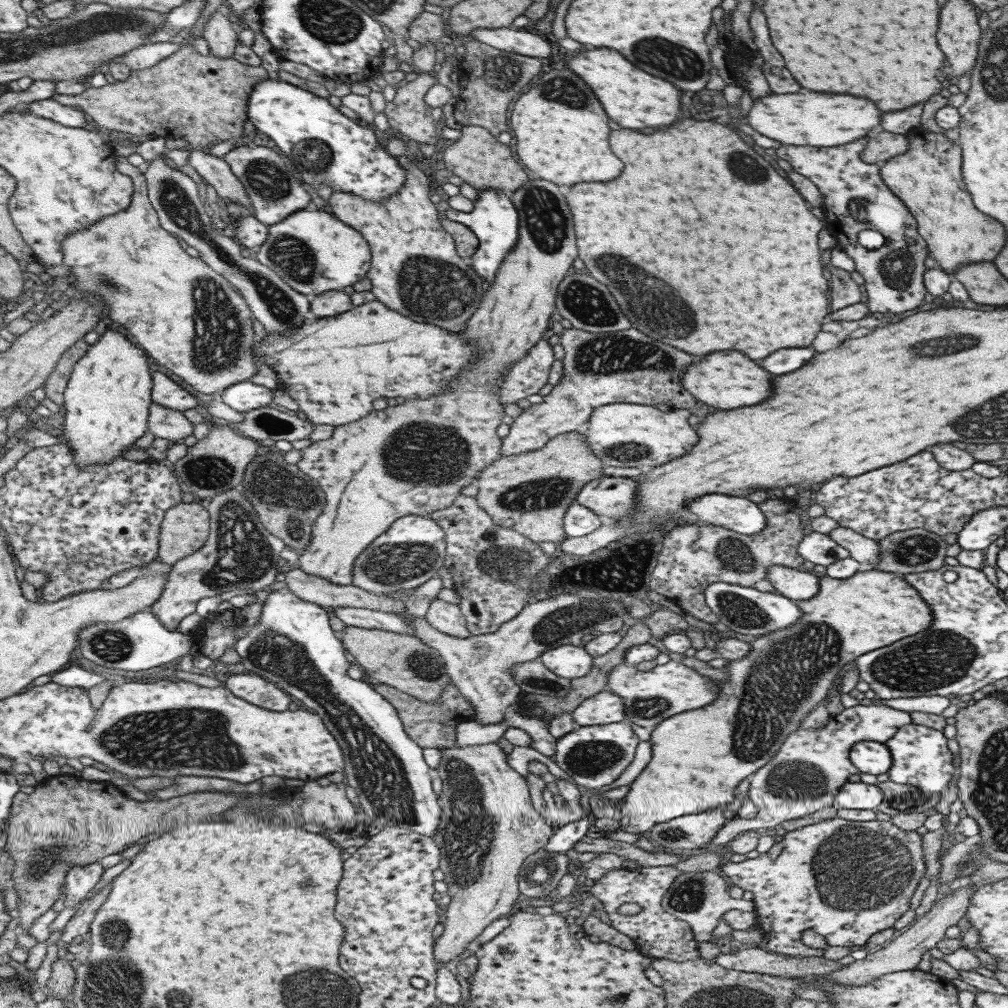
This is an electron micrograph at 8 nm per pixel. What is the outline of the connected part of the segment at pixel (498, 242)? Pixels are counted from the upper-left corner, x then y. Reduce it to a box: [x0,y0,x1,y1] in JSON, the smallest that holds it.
[445,189,518,282]

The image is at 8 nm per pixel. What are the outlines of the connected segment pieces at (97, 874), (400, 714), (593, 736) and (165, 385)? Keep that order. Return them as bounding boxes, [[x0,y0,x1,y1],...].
[[65,862,105,906],[369,681,475,750],[554,720,638,789],[151,371,197,413]]

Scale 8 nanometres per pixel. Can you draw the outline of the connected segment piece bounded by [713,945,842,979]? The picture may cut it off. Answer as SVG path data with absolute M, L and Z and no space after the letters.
M753 945L733 954L719 953L713 960L715 964L727 969L793 979L822 976L842 967L839 962L827 960L822 956L790 957L764 951L759 946Z

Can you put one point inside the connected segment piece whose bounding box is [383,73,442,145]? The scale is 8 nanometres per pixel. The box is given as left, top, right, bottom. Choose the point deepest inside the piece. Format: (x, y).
(406, 113)

